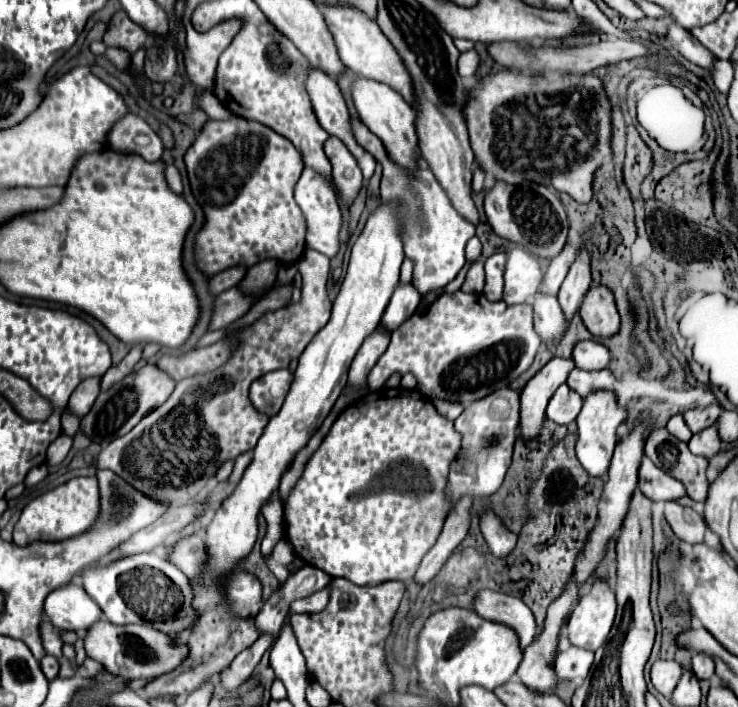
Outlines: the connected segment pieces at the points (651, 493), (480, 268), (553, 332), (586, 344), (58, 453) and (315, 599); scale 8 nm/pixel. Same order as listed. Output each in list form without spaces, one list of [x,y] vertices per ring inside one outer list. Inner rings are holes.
[[[642,456],[640,460],[638,490],[650,500],[676,500],[686,494],[684,486],[666,472],[660,472],[648,456]]]
[[[476,260],[468,274],[466,274],[466,280],[462,284],[462,290],[464,292],[482,292],[484,288],[484,282],[486,282],[486,274],[484,274],[484,260]]]
[[[544,292],[534,296],[534,324],[536,332],[540,332],[544,342],[550,342],[556,336],[564,334],[566,330],[564,314],[556,296]]]
[[[584,340],[574,346],[572,360],[580,370],[602,370],[610,362],[610,352],[598,340]]]
[[[58,436],[52,444],[50,444],[50,448],[48,448],[48,464],[50,466],[54,466],[54,464],[60,464],[64,458],[66,458],[66,454],[68,454],[68,450],[72,448],[72,438],[70,436]]]
[[[330,586],[316,592],[314,596],[308,596],[304,600],[294,600],[292,604],[292,612],[298,612],[298,614],[312,614],[312,612],[320,612],[326,608],[328,604],[328,598],[330,598]]]

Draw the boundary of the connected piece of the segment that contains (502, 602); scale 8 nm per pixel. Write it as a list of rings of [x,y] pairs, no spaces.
[[[482,590],[474,598],[474,610],[478,616],[492,620],[492,622],[502,622],[510,628],[516,630],[520,638],[520,648],[524,650],[536,636],[536,622],[532,610],[520,602],[520,598],[494,592],[494,590]]]

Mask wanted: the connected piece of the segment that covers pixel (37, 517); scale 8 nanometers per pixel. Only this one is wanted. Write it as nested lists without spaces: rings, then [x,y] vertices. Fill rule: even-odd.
[[[96,476],[88,478],[72,478],[66,484],[46,492],[44,496],[34,498],[20,514],[20,520],[14,528],[14,542],[18,546],[26,546],[32,540],[66,540],[86,532],[98,516],[98,484]]]

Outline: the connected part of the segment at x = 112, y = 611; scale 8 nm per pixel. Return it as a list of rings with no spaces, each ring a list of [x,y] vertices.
[[[154,552],[132,554],[118,558],[108,566],[90,568],[80,574],[80,580],[84,590],[112,624],[148,624],[164,634],[170,634],[190,628],[196,618],[190,580],[174,564]]]

